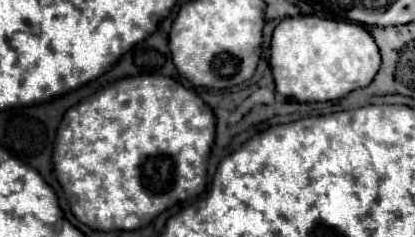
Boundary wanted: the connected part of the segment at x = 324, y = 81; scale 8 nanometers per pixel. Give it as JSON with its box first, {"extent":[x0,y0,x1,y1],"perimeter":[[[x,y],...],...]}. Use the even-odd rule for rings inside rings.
{"extent":[269,16,381,102],"perimeter":[[[295,16],[275,26],[269,64],[279,94],[297,102],[327,102],[343,98],[357,88],[365,88],[375,78],[381,56],[373,36],[359,24],[317,16]]]}

